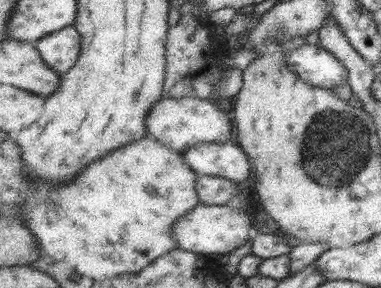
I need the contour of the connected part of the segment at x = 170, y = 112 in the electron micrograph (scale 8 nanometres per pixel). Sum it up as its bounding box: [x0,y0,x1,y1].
[146,97,234,154]

